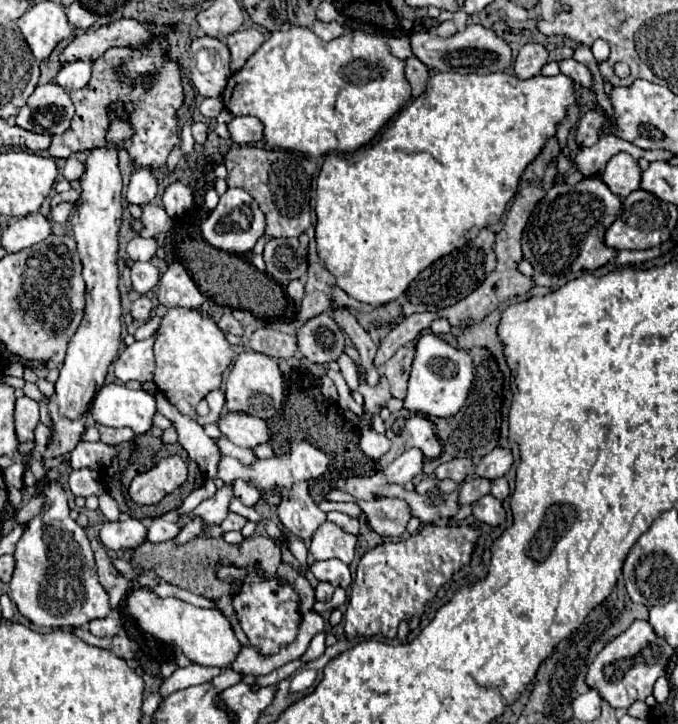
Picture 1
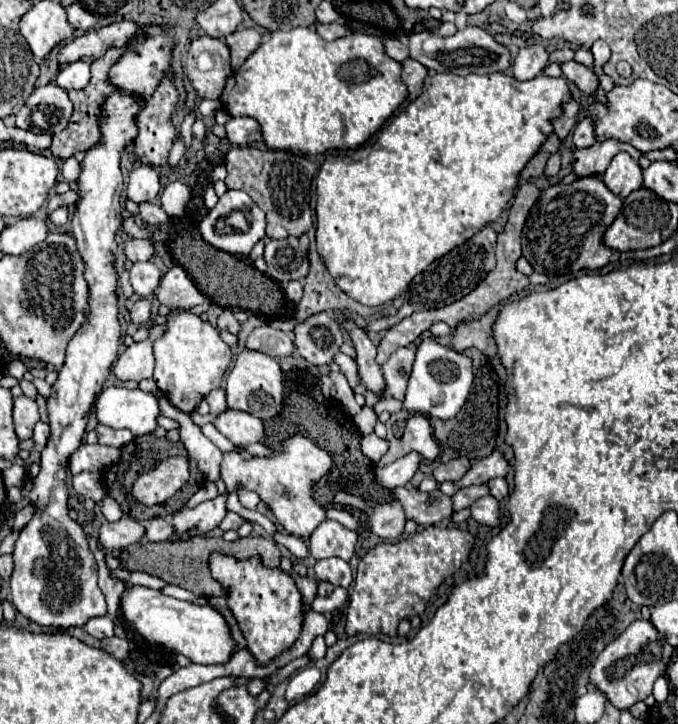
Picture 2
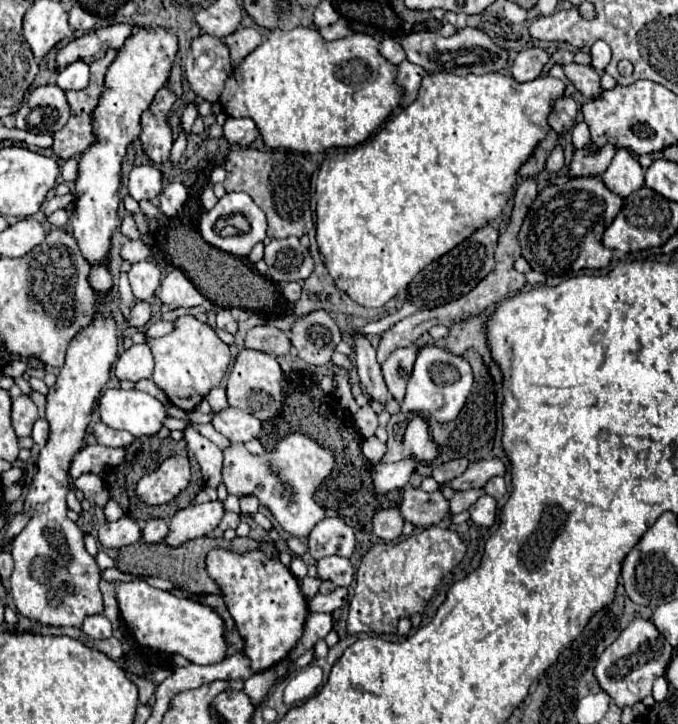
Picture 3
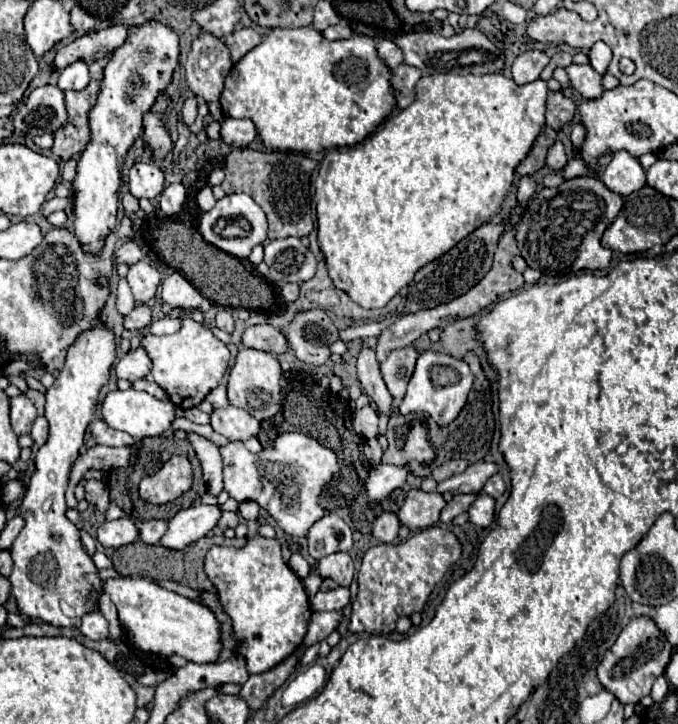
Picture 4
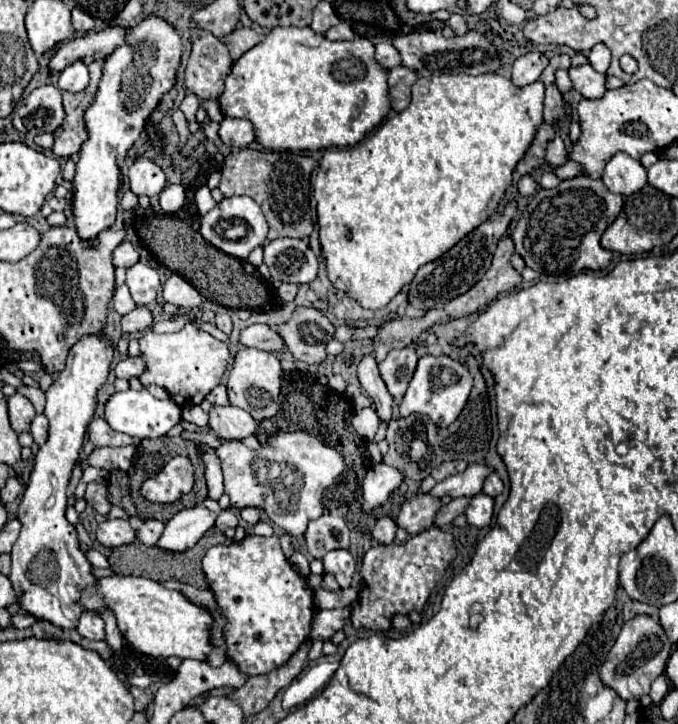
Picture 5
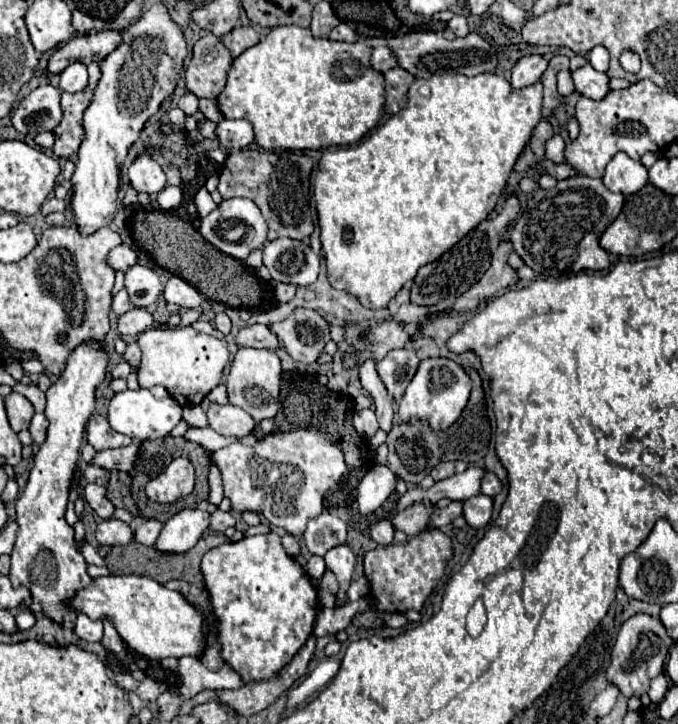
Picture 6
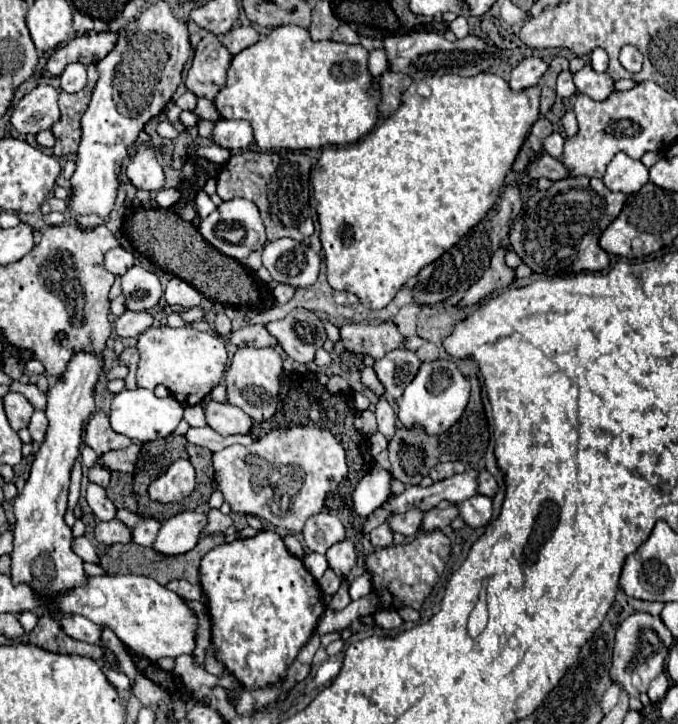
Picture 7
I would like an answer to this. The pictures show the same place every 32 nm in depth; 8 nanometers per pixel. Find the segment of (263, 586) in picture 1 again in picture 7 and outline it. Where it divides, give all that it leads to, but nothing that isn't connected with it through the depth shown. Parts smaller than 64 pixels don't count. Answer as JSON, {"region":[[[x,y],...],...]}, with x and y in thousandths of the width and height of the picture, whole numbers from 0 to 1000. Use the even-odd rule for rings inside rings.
{"region":[[[392,732],[372,743],[354,743],[310,760],[295,779],[295,807],[307,834],[319,909],[366,953],[413,945],[422,936],[425,920],[437,912],[442,898],[463,876],[481,837],[472,809],[451,787],[448,776],[425,762],[407,735]]]}

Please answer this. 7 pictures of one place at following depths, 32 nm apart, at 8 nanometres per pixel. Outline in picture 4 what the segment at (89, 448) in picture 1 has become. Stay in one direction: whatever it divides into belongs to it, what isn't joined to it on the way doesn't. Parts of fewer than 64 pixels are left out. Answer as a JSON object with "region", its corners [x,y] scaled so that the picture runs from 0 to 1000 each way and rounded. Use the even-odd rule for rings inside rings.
{"region":[[[139,616],[139,619],[127,622],[121,630],[115,630],[112,641],[109,641],[106,652],[103,652],[103,669],[100,669],[100,677],[97,677],[97,693],[100,693],[100,699],[112,702],[115,691],[109,688],[109,674],[121,663],[121,657],[124,657],[127,649],[133,649],[133,646],[142,646],[142,649],[189,646],[192,627],[195,627],[192,616],[183,616],[183,619]]]}

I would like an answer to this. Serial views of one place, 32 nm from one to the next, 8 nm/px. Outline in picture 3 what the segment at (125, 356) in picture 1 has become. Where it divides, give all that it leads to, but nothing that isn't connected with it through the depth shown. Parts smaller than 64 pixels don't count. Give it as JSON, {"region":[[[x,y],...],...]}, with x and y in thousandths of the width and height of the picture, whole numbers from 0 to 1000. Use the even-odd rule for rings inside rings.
{"region":[[[204,475],[204,478],[195,478],[192,483],[186,483],[174,494],[174,500],[168,506],[168,517],[174,519],[174,525],[204,528],[209,522],[218,522],[224,517],[224,508],[227,508],[227,497],[224,497],[218,478]]]}

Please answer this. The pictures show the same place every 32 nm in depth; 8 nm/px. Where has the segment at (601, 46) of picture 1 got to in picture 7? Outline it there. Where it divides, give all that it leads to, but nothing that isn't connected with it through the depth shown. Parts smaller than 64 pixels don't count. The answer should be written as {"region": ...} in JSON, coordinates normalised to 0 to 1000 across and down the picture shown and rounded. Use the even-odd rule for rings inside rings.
{"region":[[[879,66],[879,69],[870,75],[870,91],[873,91],[879,99],[894,99],[894,97],[897,97],[897,75],[894,75],[888,66]]]}

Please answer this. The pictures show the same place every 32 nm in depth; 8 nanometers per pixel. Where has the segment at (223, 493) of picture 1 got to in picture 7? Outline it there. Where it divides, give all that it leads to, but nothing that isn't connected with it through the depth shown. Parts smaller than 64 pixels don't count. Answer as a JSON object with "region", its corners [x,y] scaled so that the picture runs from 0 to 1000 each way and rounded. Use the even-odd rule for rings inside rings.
{"region":[[[268,707],[263,713],[254,713],[245,718],[245,724],[236,729],[227,760],[239,768],[263,768],[283,760],[292,749],[292,740],[301,729],[304,710],[292,707]]]}

